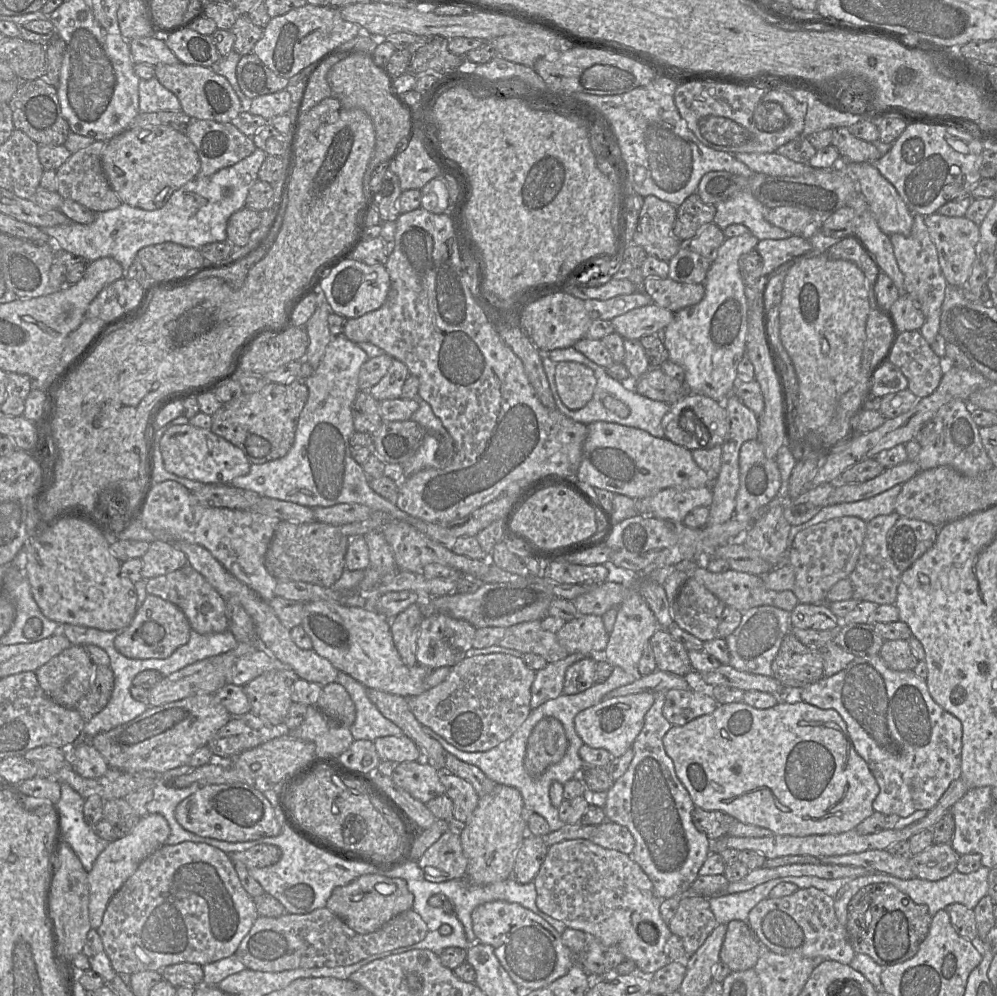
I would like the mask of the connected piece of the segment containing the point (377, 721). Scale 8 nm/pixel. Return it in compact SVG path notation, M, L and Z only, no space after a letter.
M344 672L338 673L336 682L346 689L355 705L356 717L350 727L354 740L373 742L380 737L404 735L403 731L386 719L369 700L364 685Z

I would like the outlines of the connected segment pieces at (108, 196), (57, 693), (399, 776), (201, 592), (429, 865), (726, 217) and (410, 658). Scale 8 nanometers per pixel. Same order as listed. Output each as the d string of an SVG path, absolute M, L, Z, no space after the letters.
M94 141L87 147L70 155L56 170L57 193L65 200L69 199L88 208L94 213L117 208L121 201L107 182L101 166L101 153L105 142Z
M70 646L35 673L44 692L55 702L75 708L89 691L95 665L83 646Z
M423 759L399 763L391 778L397 786L423 804L445 794L445 787L439 780L439 770Z
M189 564L174 572L148 579L146 591L176 605L187 617L191 628L199 634L215 634L228 630L226 601Z
M451 823L451 828L426 850L417 863L422 869L425 879L430 882L439 883L452 879L466 878L467 859L462 849L459 825L452 825Z
M739 192L728 200L718 203L715 208L713 222L722 231L729 225L741 224L758 240L786 239L792 235L766 221L770 209L762 205L750 192Z
M421 600L390 620L396 649L403 663L409 667L417 664L417 640L423 618Z

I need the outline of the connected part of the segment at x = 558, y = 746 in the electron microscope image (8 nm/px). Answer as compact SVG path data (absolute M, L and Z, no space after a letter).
M546 717L533 728L527 742L524 766L531 777L542 775L565 755L568 741L562 723Z

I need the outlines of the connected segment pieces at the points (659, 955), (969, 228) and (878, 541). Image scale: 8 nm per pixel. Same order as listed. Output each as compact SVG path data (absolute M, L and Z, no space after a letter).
M589 839L564 840L548 847L533 883L539 910L563 922L567 928L593 935L604 948L616 946L626 959L635 962L639 974L649 977L670 962L666 944L671 932L660 915L661 900L655 897L648 876L628 855L601 847Z
M933 213L925 216L925 225L935 244L942 273L951 286L961 287L968 280L976 258L975 247L980 238L977 224L966 217L948 217Z
M897 512L879 515L867 522L863 546L854 570L848 576L853 587L852 599L874 602L878 605L894 604L902 572L898 569L888 550L887 534L900 518Z

